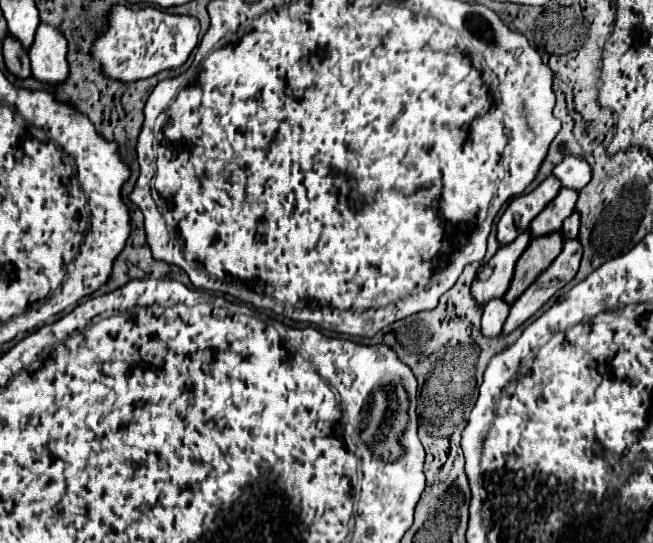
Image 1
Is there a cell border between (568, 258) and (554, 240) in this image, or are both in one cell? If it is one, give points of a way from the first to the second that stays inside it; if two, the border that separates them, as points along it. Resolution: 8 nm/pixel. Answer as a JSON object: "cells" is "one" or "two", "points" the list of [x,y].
{"cells":"two","points":[[511,305],[556,260],[558,254],[562,251],[565,241]]}

